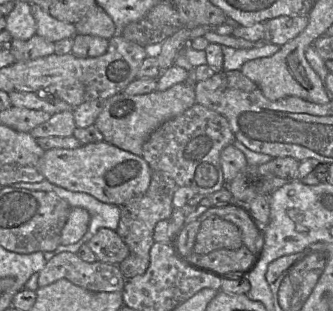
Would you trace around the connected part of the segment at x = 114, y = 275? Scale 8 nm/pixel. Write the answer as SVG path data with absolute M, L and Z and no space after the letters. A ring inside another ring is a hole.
M61 252L48 260L39 272L38 286L44 287L60 279L67 279L91 292L122 292L127 281L118 265L101 261L89 263L82 260L77 253L72 252Z

